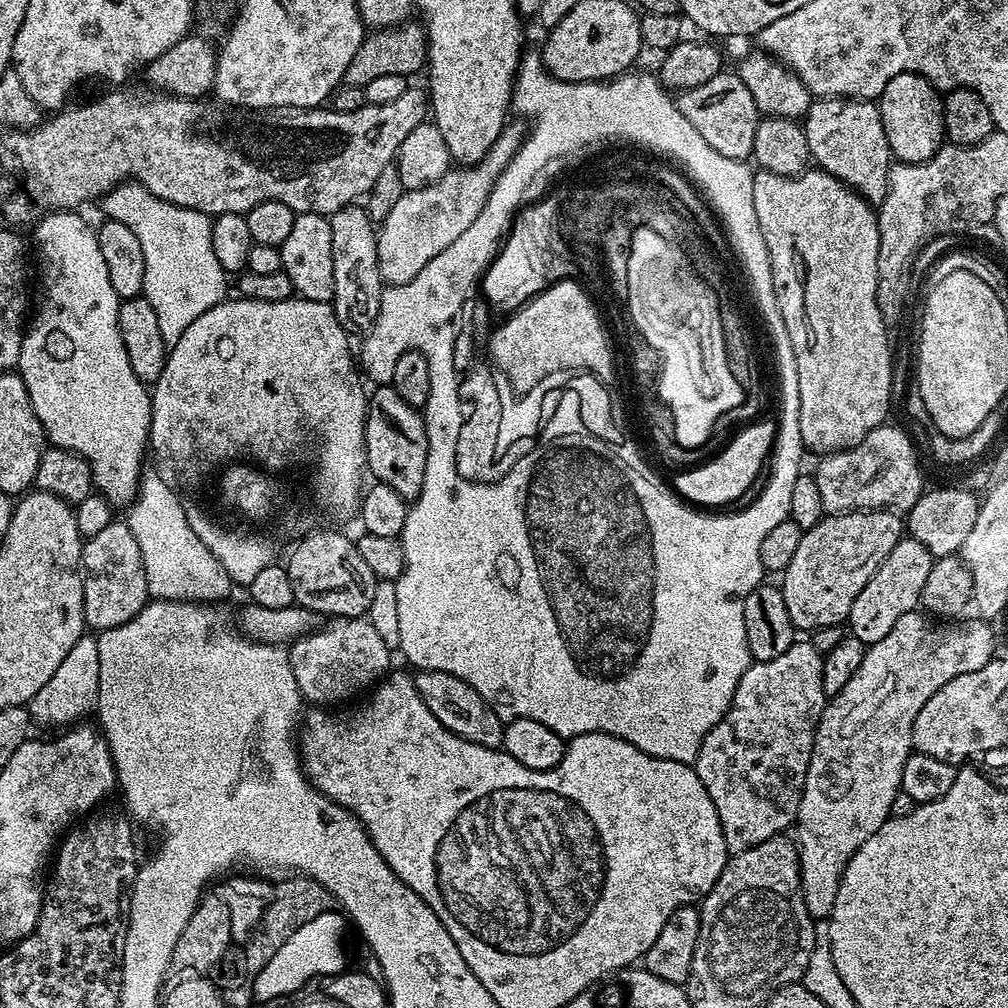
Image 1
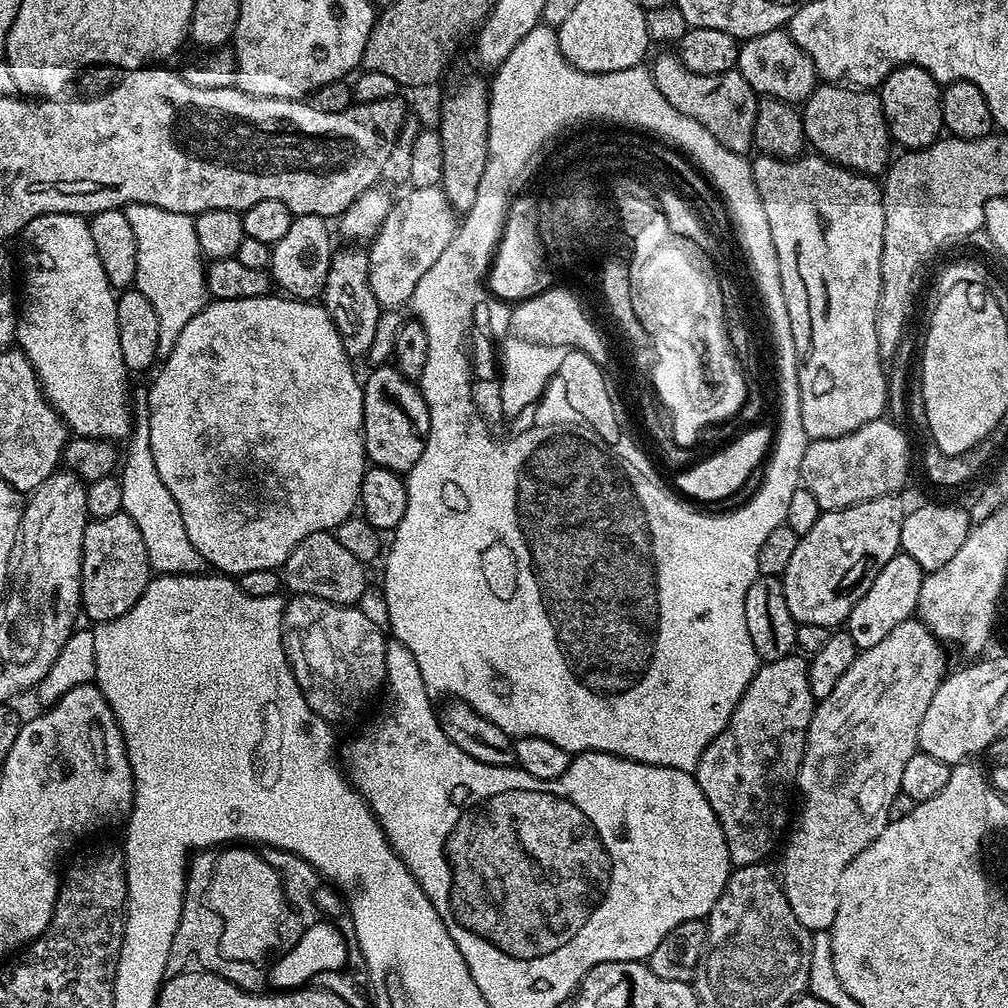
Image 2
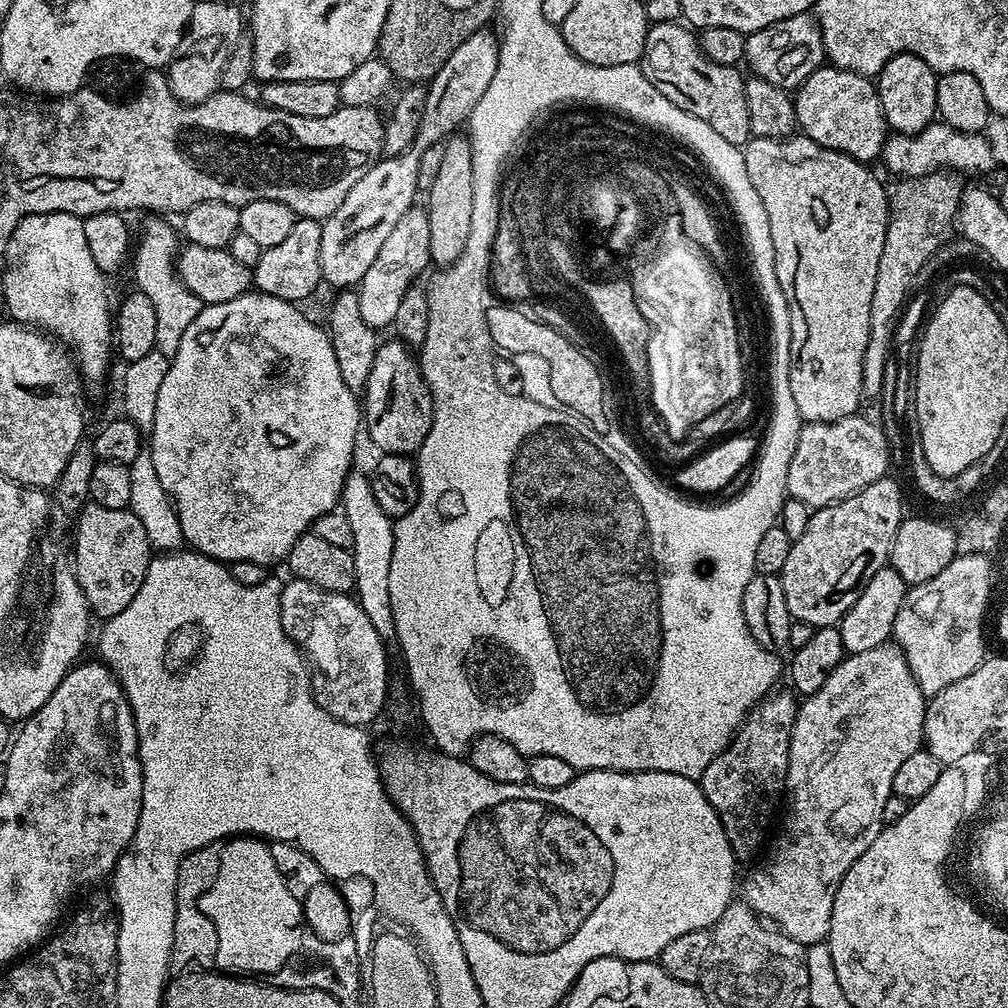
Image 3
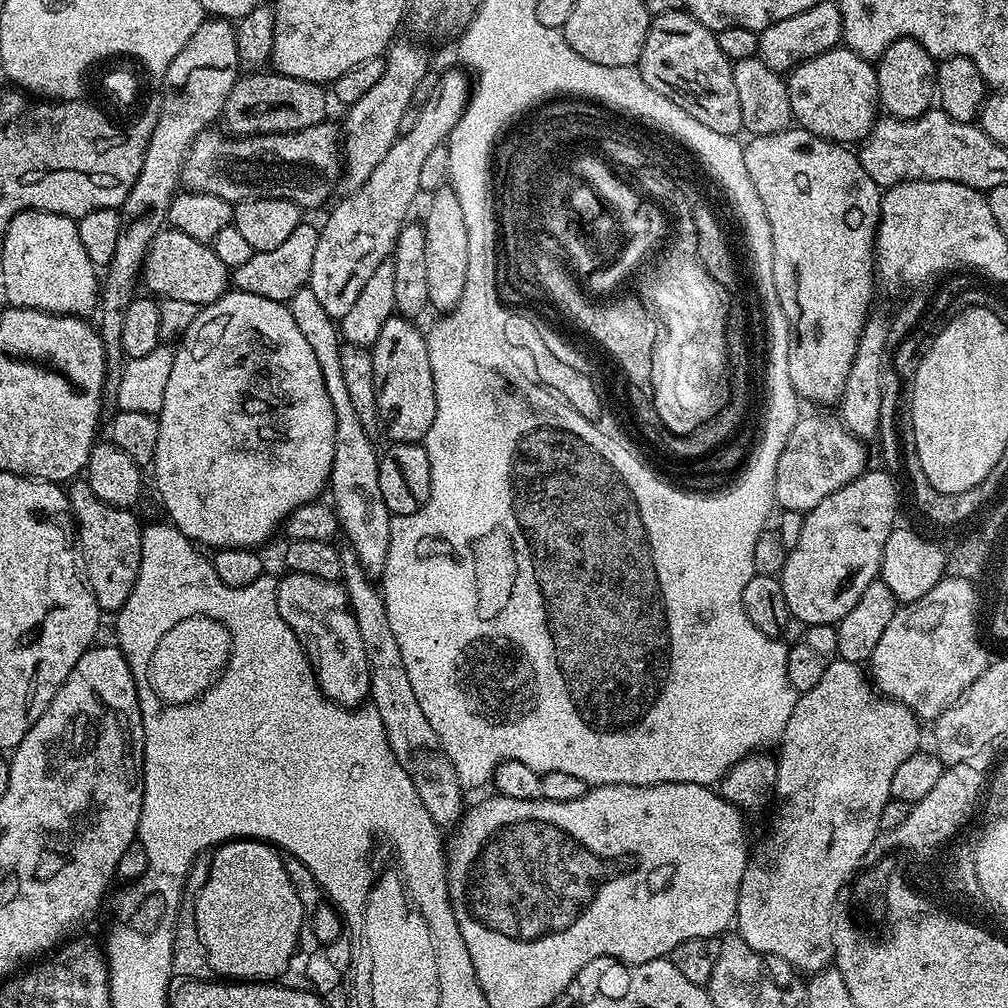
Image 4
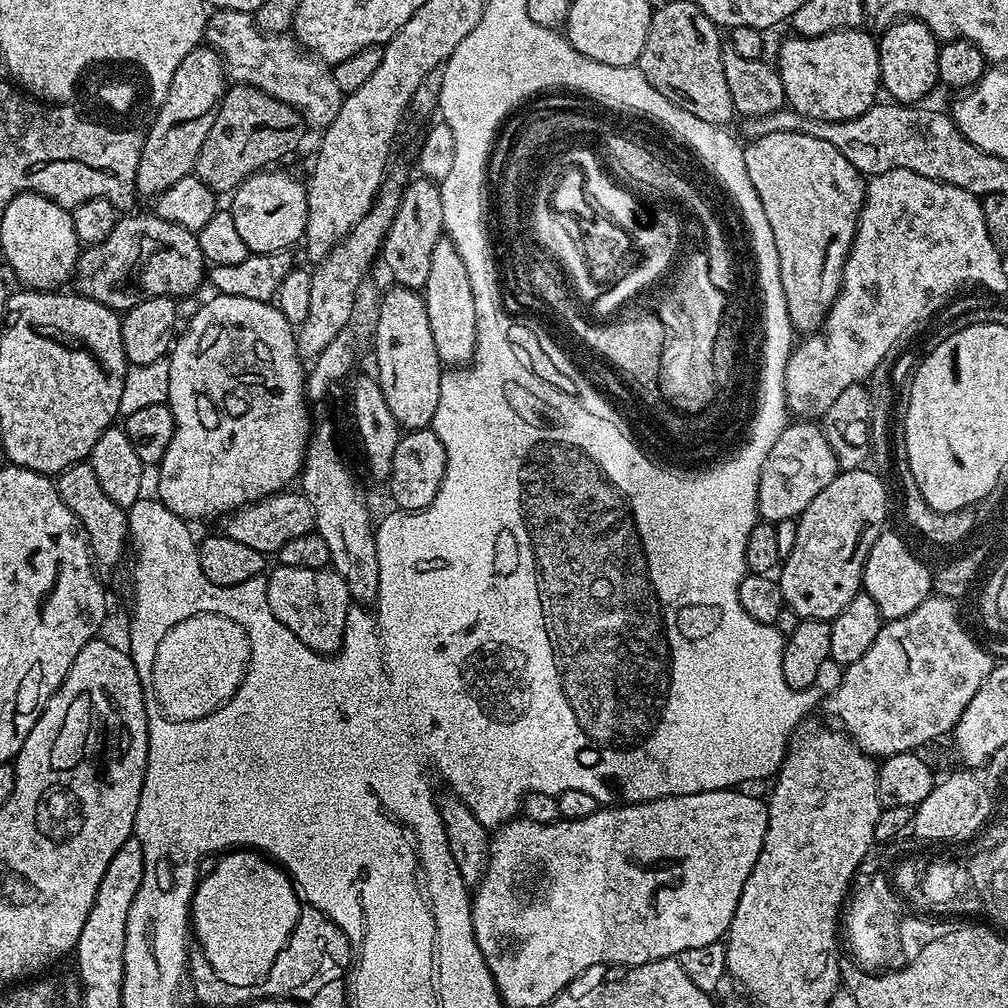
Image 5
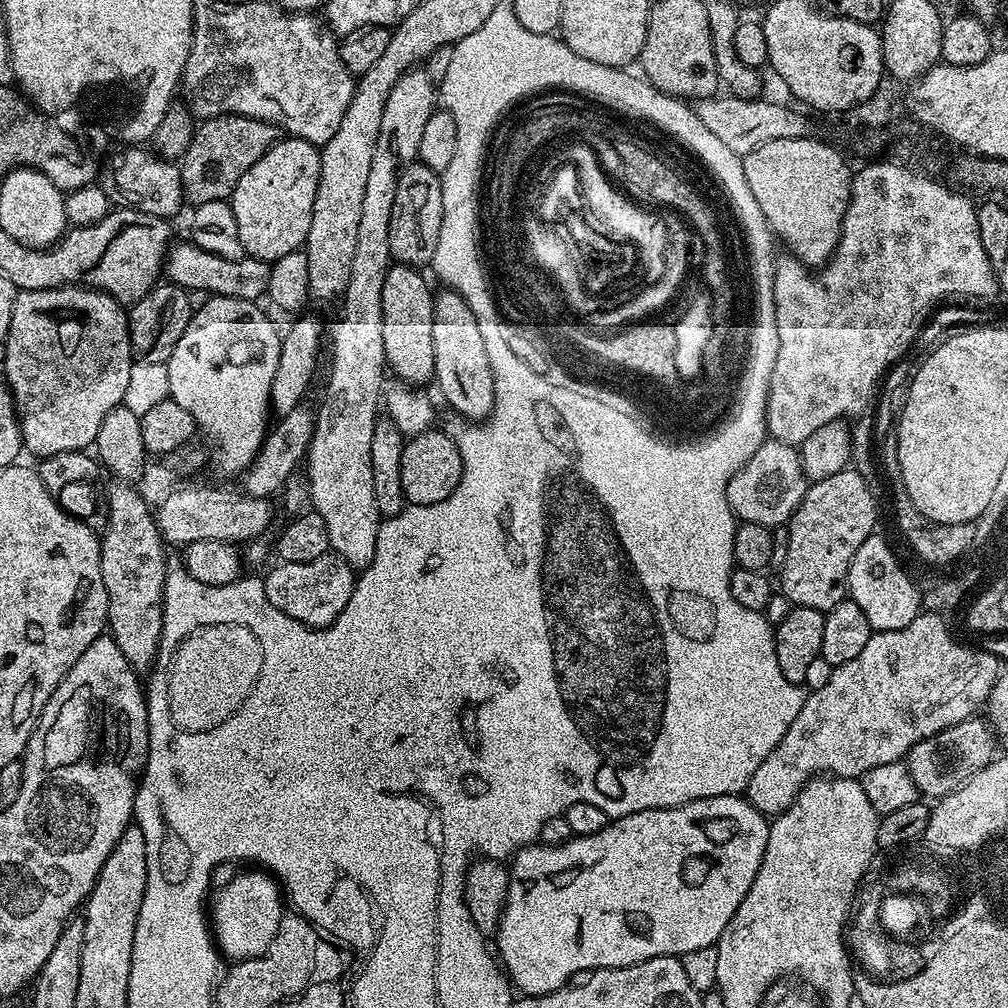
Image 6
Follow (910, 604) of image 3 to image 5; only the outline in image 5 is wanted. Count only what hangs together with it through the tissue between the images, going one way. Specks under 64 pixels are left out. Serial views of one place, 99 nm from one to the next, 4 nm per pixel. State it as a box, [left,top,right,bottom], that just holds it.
[826,594,994,758]

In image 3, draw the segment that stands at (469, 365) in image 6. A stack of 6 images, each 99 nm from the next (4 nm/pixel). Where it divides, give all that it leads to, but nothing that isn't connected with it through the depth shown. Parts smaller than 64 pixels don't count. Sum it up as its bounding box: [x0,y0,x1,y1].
[426,134,474,266]

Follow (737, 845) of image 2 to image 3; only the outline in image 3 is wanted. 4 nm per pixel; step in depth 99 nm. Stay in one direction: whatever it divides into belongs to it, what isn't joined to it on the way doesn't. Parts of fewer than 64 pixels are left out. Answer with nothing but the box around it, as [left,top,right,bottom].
[698,691,798,862]

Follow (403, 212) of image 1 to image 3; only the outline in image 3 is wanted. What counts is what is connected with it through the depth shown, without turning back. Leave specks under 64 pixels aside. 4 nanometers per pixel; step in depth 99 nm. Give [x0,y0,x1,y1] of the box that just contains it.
[356,206,432,330]

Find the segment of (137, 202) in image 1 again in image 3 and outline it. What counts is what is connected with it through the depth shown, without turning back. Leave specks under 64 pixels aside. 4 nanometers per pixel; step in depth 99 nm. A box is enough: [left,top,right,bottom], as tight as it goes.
[134,218,202,357]

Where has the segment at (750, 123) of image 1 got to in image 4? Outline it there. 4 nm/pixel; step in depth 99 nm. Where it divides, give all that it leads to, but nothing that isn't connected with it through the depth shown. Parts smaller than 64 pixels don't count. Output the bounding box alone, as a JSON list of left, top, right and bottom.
[638,10,743,136]

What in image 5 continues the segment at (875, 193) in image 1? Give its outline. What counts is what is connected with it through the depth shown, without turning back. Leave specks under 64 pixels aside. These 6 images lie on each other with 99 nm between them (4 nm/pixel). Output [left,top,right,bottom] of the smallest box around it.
[778,28,881,120]

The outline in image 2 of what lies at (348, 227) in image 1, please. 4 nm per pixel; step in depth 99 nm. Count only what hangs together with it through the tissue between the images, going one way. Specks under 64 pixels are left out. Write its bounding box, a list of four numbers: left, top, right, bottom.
[322,246,382,357]

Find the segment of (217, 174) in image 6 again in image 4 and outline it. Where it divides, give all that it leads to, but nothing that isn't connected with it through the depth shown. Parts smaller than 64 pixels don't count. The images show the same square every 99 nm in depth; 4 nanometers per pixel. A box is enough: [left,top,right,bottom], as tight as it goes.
[222,70,330,137]

